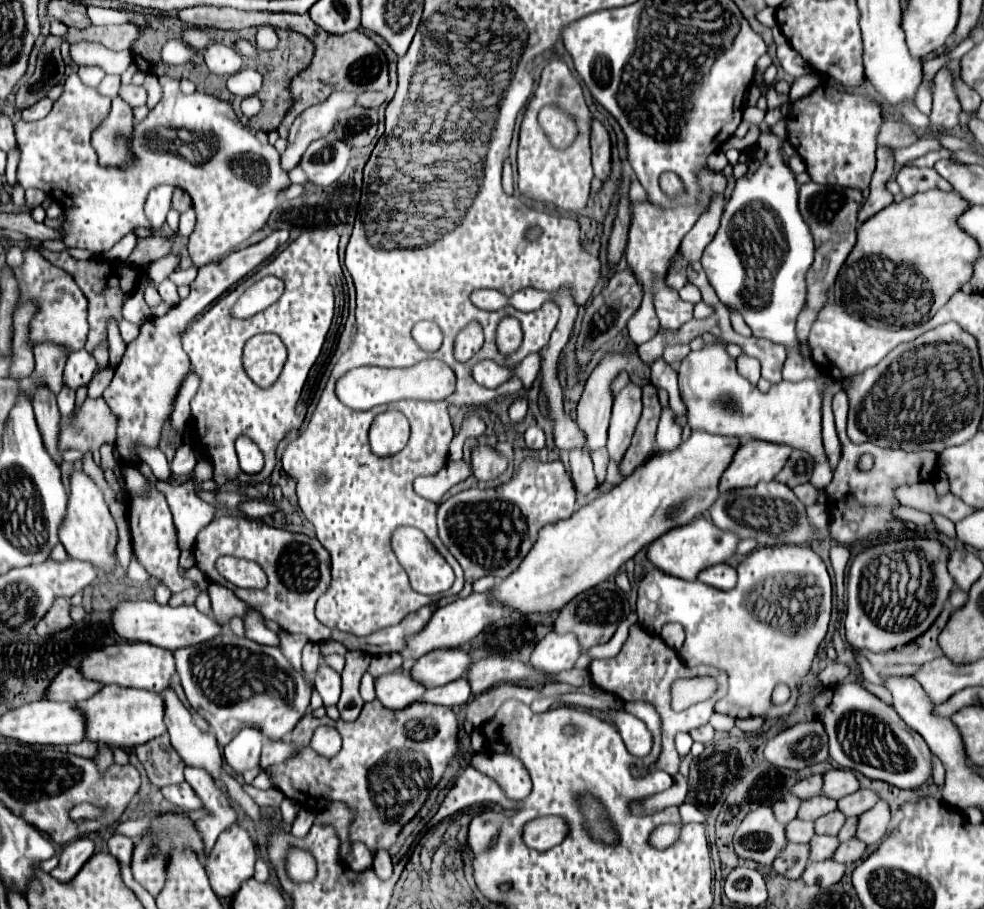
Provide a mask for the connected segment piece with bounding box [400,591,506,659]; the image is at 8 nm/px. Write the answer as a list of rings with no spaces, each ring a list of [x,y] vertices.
[[[488,591],[486,593],[472,593],[466,599],[456,599],[454,603],[436,609],[434,615],[430,617],[430,621],[426,623],[426,627],[420,633],[416,633],[412,637],[406,637],[406,645],[404,645],[400,655],[404,659],[418,659],[418,657],[426,655],[428,651],[462,647],[468,641],[472,641],[486,625],[498,621],[502,615],[506,615],[506,609],[502,609],[502,605],[492,605],[488,601]]]

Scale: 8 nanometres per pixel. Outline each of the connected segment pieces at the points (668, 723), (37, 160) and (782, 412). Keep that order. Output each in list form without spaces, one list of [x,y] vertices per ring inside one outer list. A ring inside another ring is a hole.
[[[634,623],[628,631],[628,639],[626,643],[622,645],[620,653],[612,659],[596,659],[590,663],[588,667],[590,671],[590,679],[592,679],[592,685],[606,691],[606,693],[612,693],[616,697],[620,697],[622,701],[646,701],[650,705],[654,705],[654,709],[658,711],[660,715],[660,721],[662,721],[662,755],[658,759],[658,767],[668,771],[670,775],[676,775],[678,773],[678,765],[680,765],[680,755],[678,751],[674,749],[674,735],[678,731],[690,731],[690,729],[696,729],[700,725],[706,725],[710,715],[714,713],[714,703],[720,699],[720,695],[724,695],[728,691],[728,677],[722,669],[716,669],[716,667],[710,667],[710,665],[700,665],[700,667],[686,667],[678,653],[674,649],[670,649],[658,635],[654,633],[648,633],[648,631],[642,631],[640,629],[640,623]],[[696,675],[712,675],[716,677],[716,681],[720,683],[718,687],[718,693],[708,699],[706,703],[696,703],[684,711],[674,711],[670,707],[670,685],[674,679],[678,677],[696,677]],[[666,757],[672,757],[674,759],[674,767],[670,769],[666,765]],[[668,767],[668,769],[666,769]]]
[[[76,73],[70,75],[64,81],[62,95],[54,101],[52,111],[44,119],[34,123],[18,121],[14,125],[16,141],[22,153],[18,181],[25,190],[28,187],[44,189],[58,205],[62,205],[62,243],[68,247],[88,249],[94,255],[110,251],[120,237],[130,233],[130,229],[146,225],[144,201],[152,187],[172,185],[184,189],[192,197],[192,207],[196,211],[196,224],[187,248],[194,265],[200,267],[210,261],[220,261],[238,243],[246,241],[254,231],[262,229],[270,213],[278,207],[278,193],[286,189],[290,181],[288,173],[282,173],[280,153],[268,143],[266,135],[262,135],[260,145],[256,133],[238,121],[230,103],[206,93],[182,95],[176,79],[170,77],[160,77],[160,85],[164,89],[162,101],[148,113],[144,121],[140,121],[140,127],[132,129],[128,145],[132,161],[126,167],[112,169],[98,163],[98,155],[90,143],[92,133],[110,113],[110,97],[98,97],[98,91],[82,85]]]
[[[706,345],[702,351],[690,351],[678,367],[680,399],[686,407],[686,419],[692,431],[706,431],[712,435],[760,439],[792,449],[802,449],[814,459],[814,473],[810,483],[824,489],[832,481],[832,469],[822,445],[822,399],[818,383],[804,379],[798,383],[780,381],[770,387],[768,393],[760,393],[746,377],[736,371],[736,361],[726,353],[726,345]]]

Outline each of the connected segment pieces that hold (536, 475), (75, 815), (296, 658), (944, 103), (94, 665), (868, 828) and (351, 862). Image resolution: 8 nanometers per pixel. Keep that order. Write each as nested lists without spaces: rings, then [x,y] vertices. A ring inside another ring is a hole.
[[[534,457],[524,459],[518,473],[504,485],[490,487],[490,489],[466,489],[464,493],[448,497],[444,503],[440,503],[438,509],[438,531],[440,539],[448,539],[448,549],[458,555],[458,563],[462,565],[466,573],[466,587],[464,591],[472,591],[472,583],[484,575],[494,575],[494,577],[508,577],[518,569],[530,547],[538,539],[538,531],[544,525],[562,521],[574,513],[574,489],[572,489],[572,479],[562,465],[562,461],[552,461],[552,463],[540,463]]]
[[[80,803],[80,805],[76,805],[72,811],[70,811],[70,819],[74,819],[74,821],[92,821],[92,819],[98,819],[98,817],[102,817],[102,809],[104,807],[94,807],[94,805],[90,805],[90,803]]]
[[[280,631],[278,635],[280,635],[280,649],[282,649],[282,653],[286,655],[286,659],[290,661],[290,665],[292,665],[296,671],[304,673],[304,671],[302,671],[302,665],[300,665],[300,651],[302,651],[302,647],[308,643],[306,637],[302,637],[302,635],[292,635],[292,633],[286,633],[286,631]]]
[[[940,69],[934,79],[934,105],[930,113],[930,123],[932,127],[938,129],[952,129],[958,125],[958,113],[960,113],[960,103],[954,93],[954,85],[950,79],[948,69]]]
[[[116,643],[116,645],[90,651],[80,661],[78,671],[88,681],[114,683],[120,687],[134,687],[134,689],[162,693],[170,685],[170,677],[174,675],[176,667],[174,667],[174,655],[168,649],[160,649],[150,643]]]
[[[878,801],[872,809],[868,809],[858,817],[858,827],[854,837],[866,845],[874,845],[884,839],[888,825],[890,825],[890,807],[886,801]]]
[[[360,841],[352,843],[350,845],[350,853],[346,857],[346,863],[352,871],[362,871],[362,869],[368,869],[373,864],[372,853],[368,851],[366,845],[362,845]]]

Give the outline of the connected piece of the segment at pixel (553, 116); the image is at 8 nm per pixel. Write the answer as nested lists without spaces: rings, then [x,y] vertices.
[[[546,105],[538,113],[538,123],[542,125],[550,143],[558,149],[572,145],[578,135],[578,127],[576,127],[574,117],[570,113],[566,113],[564,109],[560,109],[558,105]]]

